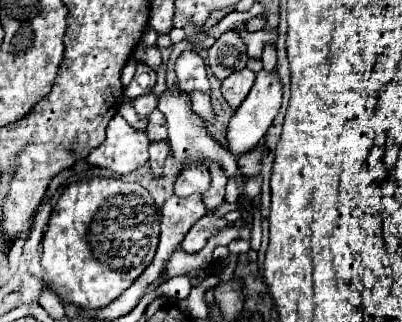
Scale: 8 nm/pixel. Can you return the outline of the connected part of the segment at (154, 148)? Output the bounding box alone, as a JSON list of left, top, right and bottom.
[149,140,169,176]

